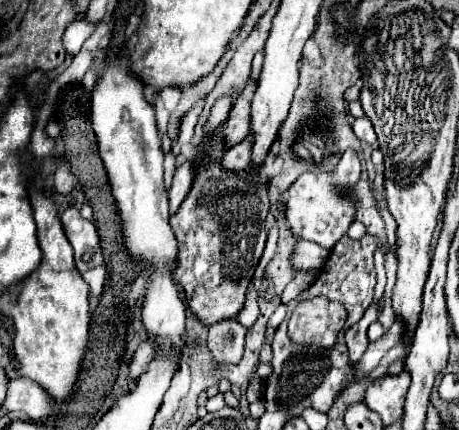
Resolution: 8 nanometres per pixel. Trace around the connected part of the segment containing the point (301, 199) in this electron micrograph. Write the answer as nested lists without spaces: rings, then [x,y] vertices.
[[[347,150],[339,162],[339,166],[329,174],[303,174],[293,182],[293,186],[287,192],[287,222],[293,230],[293,234],[301,240],[313,240],[321,244],[323,248],[331,250],[335,242],[347,232],[347,228],[353,222],[357,200],[347,198],[343,194],[343,186],[349,186],[359,180],[361,168],[359,158],[355,150]]]

